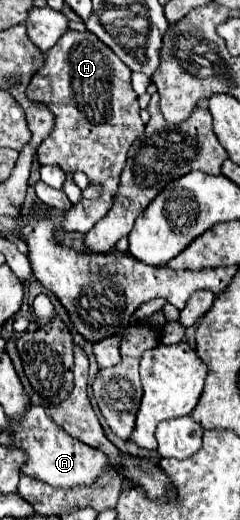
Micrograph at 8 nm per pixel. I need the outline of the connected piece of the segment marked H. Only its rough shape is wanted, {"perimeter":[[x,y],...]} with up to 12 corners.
{"perimeter":[[68,29],[26,95],[54,115],[40,165],[82,171],[100,199],[64,213],[88,233],[144,133],[130,69]]}

